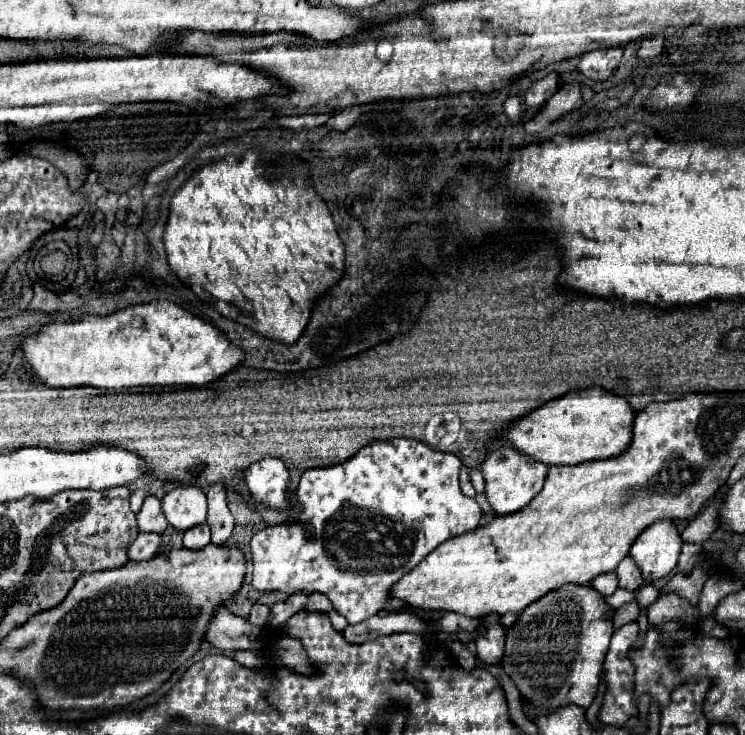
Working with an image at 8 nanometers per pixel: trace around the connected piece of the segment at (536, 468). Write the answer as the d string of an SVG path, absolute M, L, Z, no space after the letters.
M504 445L504 447L494 449L488 455L488 459L482 463L480 471L484 475L484 485L486 485L484 493L486 493L490 507L498 515L508 515L508 513L518 511L524 505L528 505L536 497L536 493L540 493L546 473L548 473L548 465L542 461L534 461L532 457L514 449L512 445Z

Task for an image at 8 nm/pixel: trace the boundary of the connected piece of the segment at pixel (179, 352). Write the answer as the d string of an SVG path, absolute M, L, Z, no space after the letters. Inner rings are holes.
M170 301L130 305L106 317L82 315L76 321L50 323L38 333L28 335L20 349L36 377L50 387L98 387L118 391L130 387L200 387L218 381L244 361L244 351L232 345L218 327Z

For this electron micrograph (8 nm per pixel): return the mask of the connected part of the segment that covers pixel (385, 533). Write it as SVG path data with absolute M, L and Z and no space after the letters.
M394 439L370 443L346 463L304 471L292 495L292 505L298 511L296 521L266 527L250 543L254 555L252 585L258 591L282 591L286 595L322 593L350 625L380 613L390 599L390 587L400 577L446 539L478 527L482 511L472 497L460 491L460 467L462 461L452 453L436 451L416 439Z

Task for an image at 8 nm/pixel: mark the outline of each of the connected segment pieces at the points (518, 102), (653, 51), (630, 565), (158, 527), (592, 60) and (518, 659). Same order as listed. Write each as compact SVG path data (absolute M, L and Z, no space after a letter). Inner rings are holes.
M518 96L508 97L503 107L504 107L504 112L513 121L518 121L522 113L524 112L523 101Z
M652 37L652 39L644 39L640 43L640 49L638 49L638 59L652 59L656 57L660 51L662 51L662 37Z
M626 557L624 561L620 561L620 565L614 571L618 575L618 587L622 587L622 589L636 591L636 589L640 589L644 585L640 569L636 567L636 563L630 557Z
M146 497L140 513L138 513L138 529L144 533L158 533L162 535L168 527L168 521L160 509L158 497Z
M612 47L612 49L598 49L598 51L590 51L584 53L580 57L578 63L578 71L592 79L592 81L606 81L614 75L614 71L618 69L618 63L622 59L622 49L620 47Z
M564 585L536 603L528 605L520 619L506 631L506 653L502 659L504 671L520 691L520 701L530 705L530 717L552 713L564 705L578 705L588 709L596 697L604 653L608 651L614 611L604 605L604 597L590 585Z

